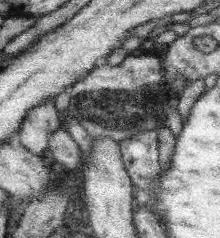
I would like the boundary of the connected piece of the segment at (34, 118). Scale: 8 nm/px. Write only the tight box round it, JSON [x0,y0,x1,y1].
[19,98,62,156]

